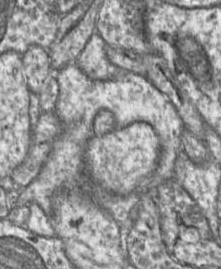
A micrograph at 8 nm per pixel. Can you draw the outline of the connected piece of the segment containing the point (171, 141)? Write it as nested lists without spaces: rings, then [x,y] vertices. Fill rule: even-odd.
[[[76,63],[69,64],[52,74],[59,84],[59,96],[54,112],[60,119],[63,129],[53,143],[38,175],[29,185],[19,190],[18,207],[35,202],[51,221],[51,201],[55,193],[61,190],[83,192],[91,201],[108,212],[120,225],[122,234],[127,235],[134,224],[130,219],[130,211],[138,203],[142,191],[146,191],[147,188],[156,188],[162,182],[174,179],[175,159],[182,150],[181,135],[185,129],[183,121],[170,100],[145,76],[121,71],[120,75],[112,80],[92,80]],[[102,109],[113,113],[115,128],[124,128],[134,122],[146,122],[154,128],[160,141],[160,152],[155,170],[143,186],[127,195],[111,193],[93,183],[85,169],[85,146],[93,136],[94,118]]]

